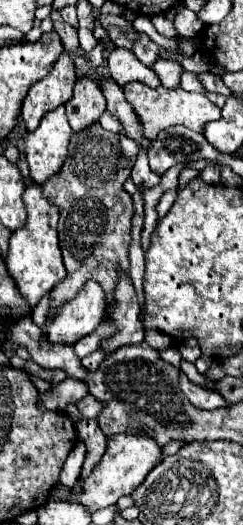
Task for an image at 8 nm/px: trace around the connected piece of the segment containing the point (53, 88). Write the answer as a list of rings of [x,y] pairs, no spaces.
[[[60,54],[52,72],[46,78],[42,78],[40,82],[32,84],[24,98],[22,120],[28,128],[28,132],[38,128],[38,124],[46,112],[66,104],[72,98],[74,84],[76,84],[76,72],[74,72],[72,58],[66,54]]]

